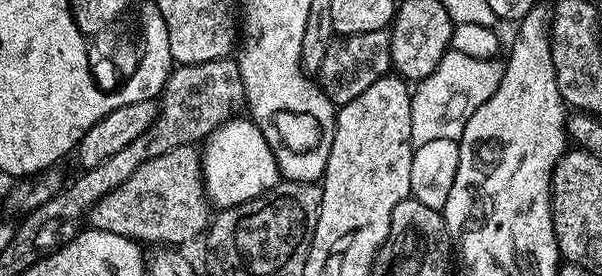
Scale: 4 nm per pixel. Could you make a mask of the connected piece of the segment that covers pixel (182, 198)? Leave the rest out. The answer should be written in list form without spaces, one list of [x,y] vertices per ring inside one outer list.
[[[193,144],[170,149],[162,156],[154,157],[140,164],[128,180],[123,181],[112,192],[106,193],[87,213],[86,223],[89,228],[118,233],[127,239],[134,239],[147,245],[180,245],[188,243],[205,234],[210,226],[210,204],[204,192],[204,170],[200,164],[201,152]]]

